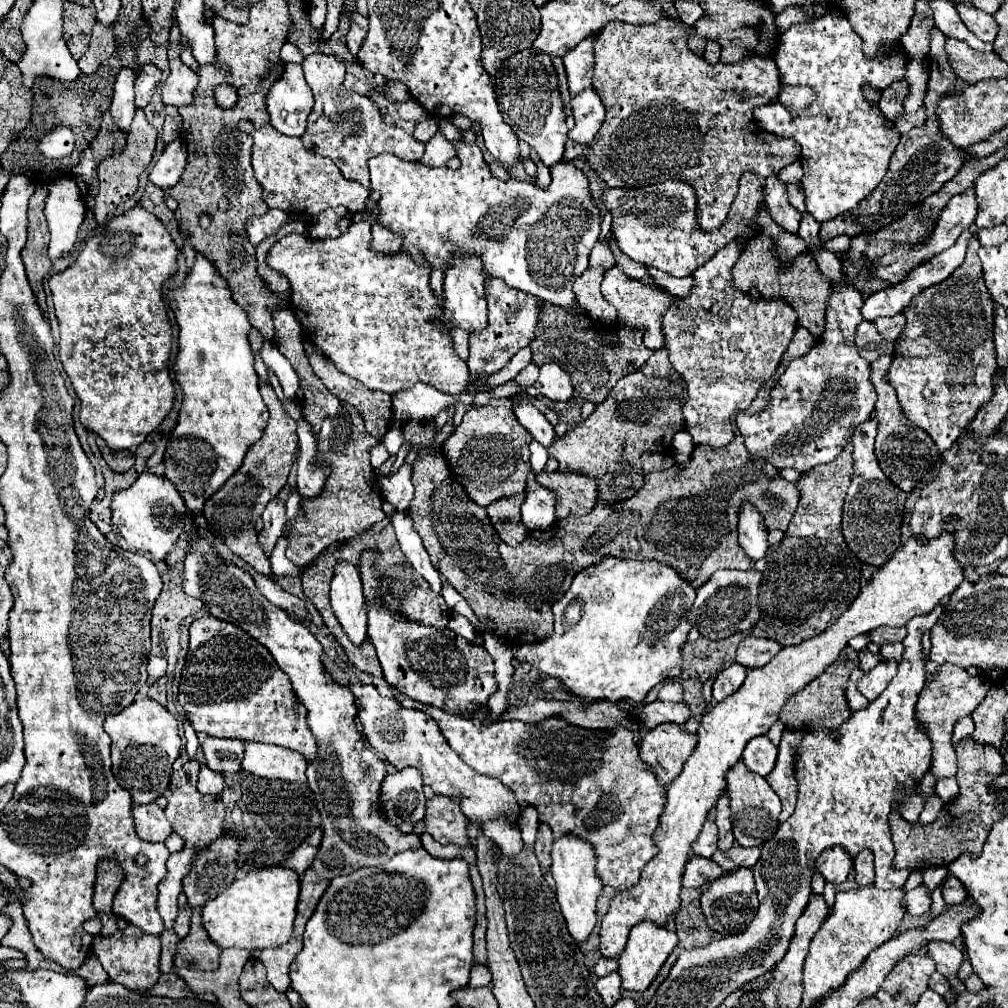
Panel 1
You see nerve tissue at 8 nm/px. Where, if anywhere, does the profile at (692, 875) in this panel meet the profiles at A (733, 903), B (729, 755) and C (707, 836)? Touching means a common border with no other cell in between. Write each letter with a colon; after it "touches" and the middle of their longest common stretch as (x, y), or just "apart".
A: touches (715, 879)
B: touches (682, 873)
C: touches (701, 856)

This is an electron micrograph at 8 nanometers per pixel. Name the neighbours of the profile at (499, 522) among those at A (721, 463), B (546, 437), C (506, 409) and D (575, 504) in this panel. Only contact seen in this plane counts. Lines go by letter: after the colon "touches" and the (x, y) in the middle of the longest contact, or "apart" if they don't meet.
A: touches (499, 535)
B: apart
C: touches (505, 496)
D: apart

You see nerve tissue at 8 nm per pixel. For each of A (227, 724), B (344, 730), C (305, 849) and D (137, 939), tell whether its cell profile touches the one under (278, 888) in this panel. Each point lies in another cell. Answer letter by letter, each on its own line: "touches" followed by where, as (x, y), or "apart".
A: apart
B: touches (292, 926)
C: touches (290, 870)
D: apart

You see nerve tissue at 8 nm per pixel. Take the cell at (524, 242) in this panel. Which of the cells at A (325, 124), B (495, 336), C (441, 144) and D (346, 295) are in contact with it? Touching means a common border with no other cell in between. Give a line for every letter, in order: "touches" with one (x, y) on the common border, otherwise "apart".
A: touches (382, 154)
B: touches (516, 288)
C: touches (448, 140)
D: touches (414, 258)

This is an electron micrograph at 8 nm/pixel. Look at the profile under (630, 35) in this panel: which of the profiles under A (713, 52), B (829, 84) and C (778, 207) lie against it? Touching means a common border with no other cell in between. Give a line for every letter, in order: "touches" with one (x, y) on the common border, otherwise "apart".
A: touches (709, 61)
B: touches (772, 132)
C: touches (769, 176)

